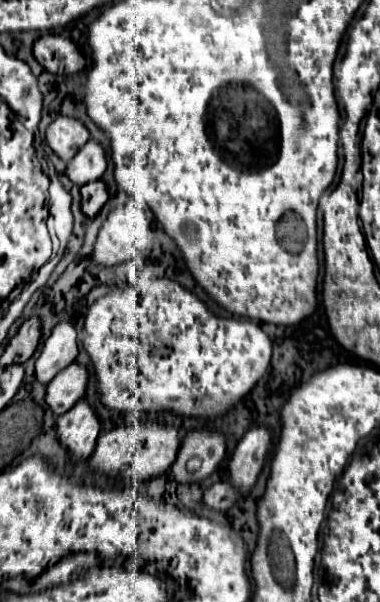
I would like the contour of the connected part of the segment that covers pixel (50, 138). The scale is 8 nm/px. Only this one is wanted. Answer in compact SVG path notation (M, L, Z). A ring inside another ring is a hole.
M57 117L47 127L45 141L55 151L55 155L67 163L89 141L89 131L73 117Z

